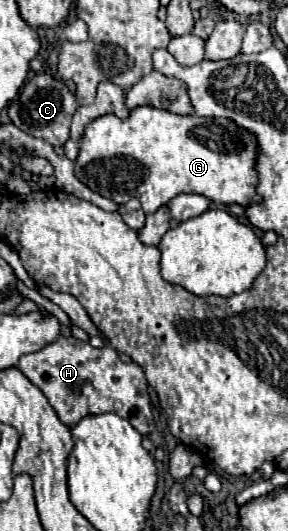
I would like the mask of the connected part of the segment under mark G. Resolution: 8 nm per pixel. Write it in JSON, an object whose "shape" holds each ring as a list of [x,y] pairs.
{"shape":[[[138,106],[128,120],[106,114],[86,126],[76,160],[76,176],[90,190],[124,204],[130,198],[142,202],[146,214],[156,212],[178,194],[200,194],[216,204],[252,206],[260,202],[256,192],[258,140],[252,132],[228,118],[178,116],[152,106]]]}

